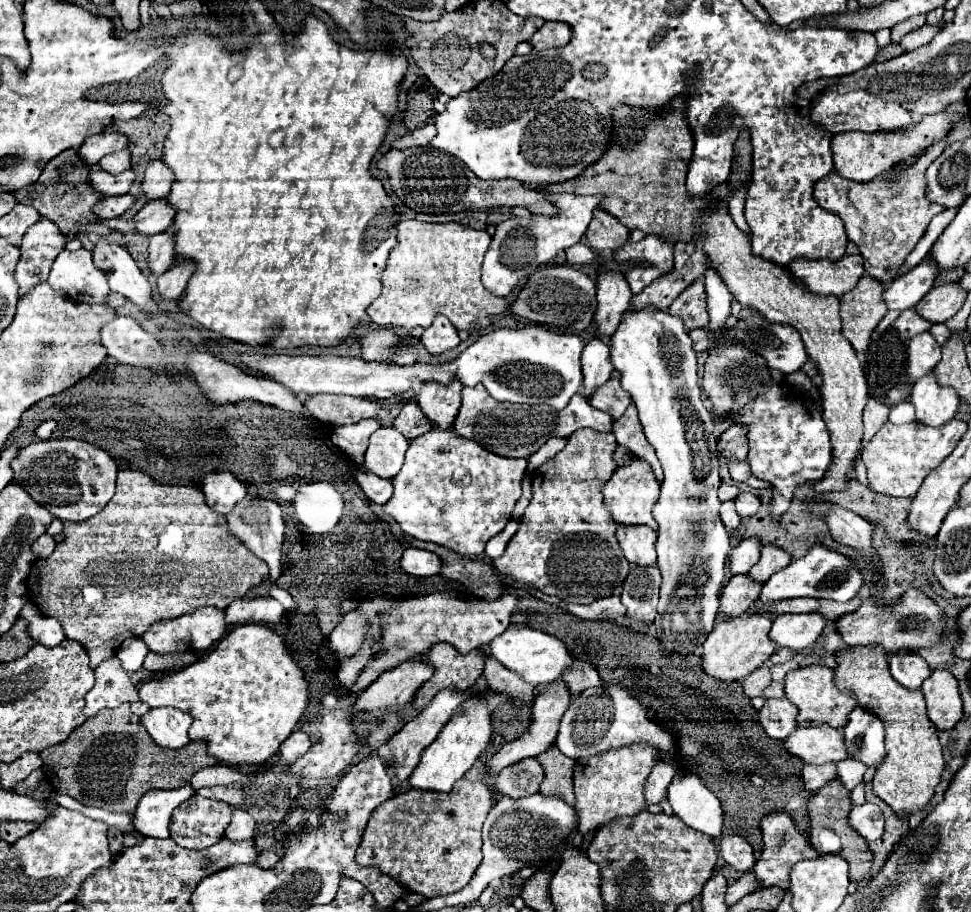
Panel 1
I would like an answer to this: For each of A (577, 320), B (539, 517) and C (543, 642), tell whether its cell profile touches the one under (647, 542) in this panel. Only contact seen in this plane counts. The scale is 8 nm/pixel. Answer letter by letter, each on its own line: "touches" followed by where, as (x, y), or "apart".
A: apart
B: touches (620, 545)
C: apart

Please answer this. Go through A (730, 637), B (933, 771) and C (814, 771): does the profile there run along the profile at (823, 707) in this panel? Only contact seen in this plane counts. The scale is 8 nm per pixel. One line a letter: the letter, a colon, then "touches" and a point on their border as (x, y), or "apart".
A: apart
B: touches (844, 690)
C: apart

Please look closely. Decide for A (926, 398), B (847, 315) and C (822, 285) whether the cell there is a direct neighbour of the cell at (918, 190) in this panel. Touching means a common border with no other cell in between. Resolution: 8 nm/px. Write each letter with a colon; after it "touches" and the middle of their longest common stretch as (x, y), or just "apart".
A: apart
B: touches (874, 278)
C: touches (863, 263)

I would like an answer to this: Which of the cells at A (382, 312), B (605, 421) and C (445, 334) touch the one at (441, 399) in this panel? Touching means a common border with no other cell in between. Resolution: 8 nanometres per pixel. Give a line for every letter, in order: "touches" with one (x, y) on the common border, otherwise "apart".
A: apart
B: touches (459, 406)
C: apart

